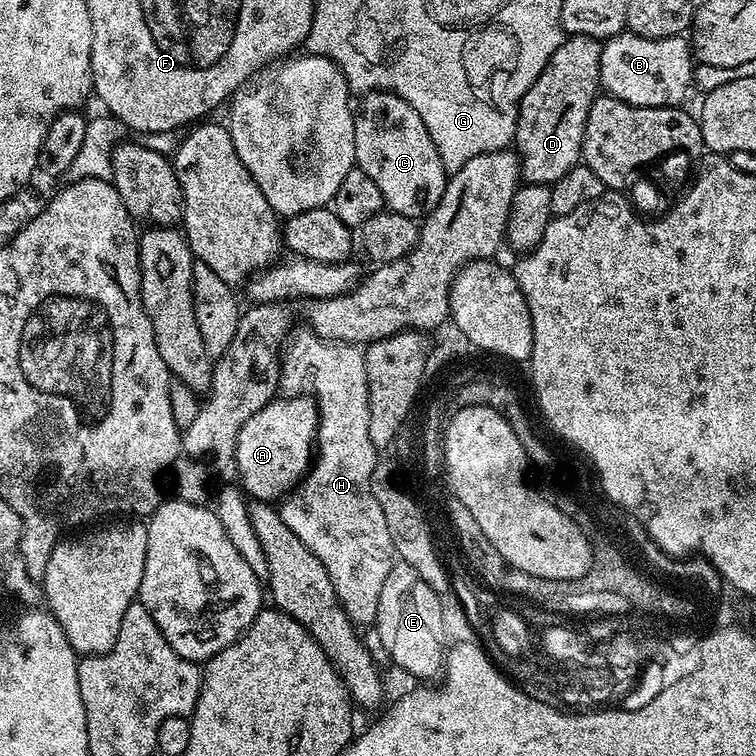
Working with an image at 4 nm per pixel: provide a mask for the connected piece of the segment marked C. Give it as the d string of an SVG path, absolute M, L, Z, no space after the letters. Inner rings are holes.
M383 90L369 92L363 100L364 109L359 109L354 130L355 167L378 182L387 211L413 218L427 216L442 198L446 173L418 110L396 93Z

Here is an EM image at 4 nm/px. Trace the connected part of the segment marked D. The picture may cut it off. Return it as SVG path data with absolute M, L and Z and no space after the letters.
M568 36L520 99L514 151L520 157L520 175L527 183L554 185L562 174L581 163L586 114L601 91L601 47L601 41L589 36Z

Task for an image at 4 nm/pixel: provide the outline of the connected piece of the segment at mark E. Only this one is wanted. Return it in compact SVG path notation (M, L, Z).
M395 561L386 576L385 585L379 594L378 614L374 621L376 636L388 656L404 672L417 676L417 681L428 682L431 676L441 675L446 643L444 644L444 614L441 595L420 576L408 563Z

